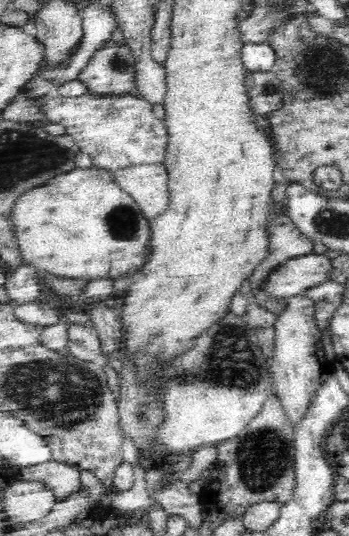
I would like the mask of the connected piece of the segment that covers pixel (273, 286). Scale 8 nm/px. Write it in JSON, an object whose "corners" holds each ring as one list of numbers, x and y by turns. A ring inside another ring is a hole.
{"corners":[[309,253,286,261,268,277,265,288,274,297,296,297,316,285,331,281,332,275,333,261,330,258]]}

